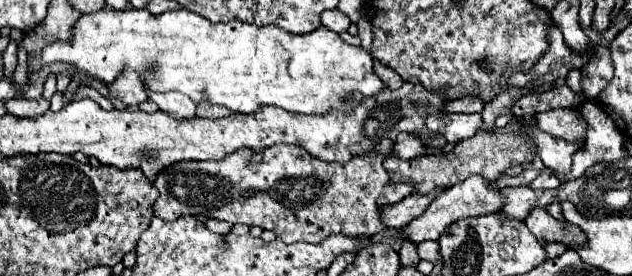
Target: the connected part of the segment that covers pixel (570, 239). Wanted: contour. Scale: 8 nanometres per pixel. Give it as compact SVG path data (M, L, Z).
M544 208L530 210L530 214L526 216L524 222L526 222L528 230L540 242L562 242L568 248L578 248L578 246L582 246L586 242L580 228L576 228L576 226L572 226L568 222L560 222L560 220L552 218Z

